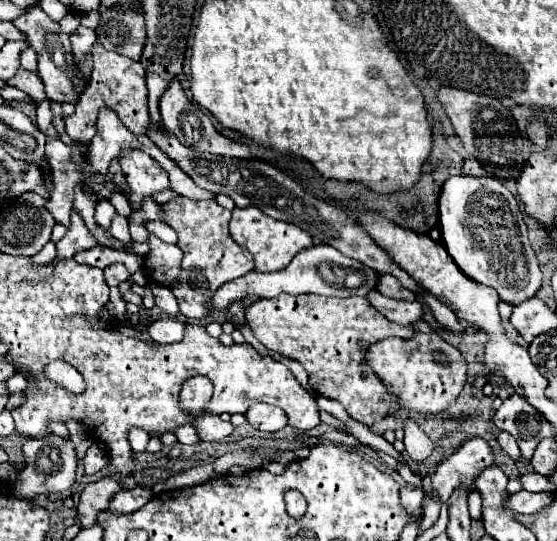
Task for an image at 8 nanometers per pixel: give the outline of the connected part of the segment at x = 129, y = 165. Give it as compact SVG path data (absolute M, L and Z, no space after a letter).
M128 149L120 153L118 161L126 177L126 183L132 189L132 201L130 201L132 209L138 209L144 195L168 189L170 181L166 179L166 173L162 173L162 167L158 167L158 163L154 163L154 159L148 153L138 149Z

